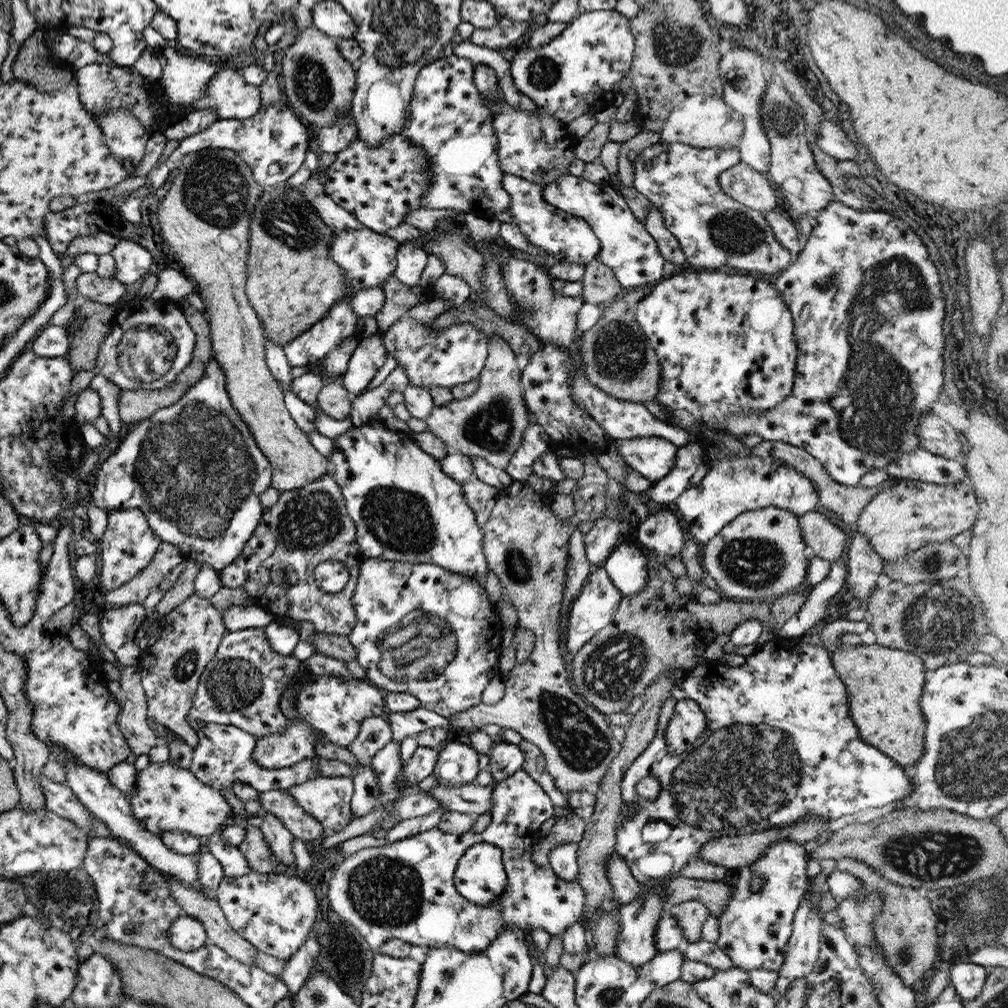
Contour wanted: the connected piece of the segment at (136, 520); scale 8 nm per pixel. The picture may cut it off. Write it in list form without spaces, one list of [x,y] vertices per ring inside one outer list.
[[[138,509],[113,510],[106,517],[106,528],[98,544],[101,570],[99,578],[101,588],[107,592],[119,588],[121,584],[136,576],[153,557],[161,541],[149,529],[145,516]]]

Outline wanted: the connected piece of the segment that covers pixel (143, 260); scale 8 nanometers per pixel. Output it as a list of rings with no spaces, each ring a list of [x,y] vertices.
[[[121,238],[115,244],[110,255],[115,261],[115,272],[111,278],[117,279],[124,286],[144,276],[153,262],[145,247],[136,240],[126,238]]]

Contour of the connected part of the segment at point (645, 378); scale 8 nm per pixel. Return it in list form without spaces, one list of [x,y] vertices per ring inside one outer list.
[[[652,283],[624,290],[613,302],[601,306],[601,316],[593,327],[580,333],[579,354],[586,380],[621,401],[653,401],[659,392],[659,363],[653,346],[642,334],[635,320],[634,306],[653,288]]]

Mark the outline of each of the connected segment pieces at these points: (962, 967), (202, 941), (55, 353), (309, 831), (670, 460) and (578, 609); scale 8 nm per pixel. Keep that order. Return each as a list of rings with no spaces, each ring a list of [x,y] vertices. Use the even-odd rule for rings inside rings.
[[[960,962],[951,965],[948,970],[949,983],[953,985],[957,997],[964,1003],[974,1000],[985,985],[988,972],[986,967],[971,962]]]
[[[180,914],[167,929],[169,944],[181,952],[193,952],[206,947],[206,936],[199,920]]]
[[[47,324],[29,342],[28,349],[45,358],[64,357],[70,345],[63,326]]]
[[[267,790],[265,793],[258,793],[257,800],[261,811],[276,816],[292,836],[300,841],[313,840],[317,836],[325,835],[321,823],[311,815],[305,814],[286,790]]]
[[[639,436],[635,437],[635,439],[612,438],[611,445],[617,448],[617,454],[623,458],[623,462],[625,462],[629,468],[633,468],[633,470],[639,472],[643,478],[647,478],[650,487],[671,471],[678,449],[672,442],[659,436]]]
[[[603,566],[593,569],[586,577],[579,594],[571,602],[568,609],[567,632],[565,632],[566,650],[574,655],[581,649],[597,632],[609,624],[611,617],[617,610],[621,594],[613,584],[604,570]]]

